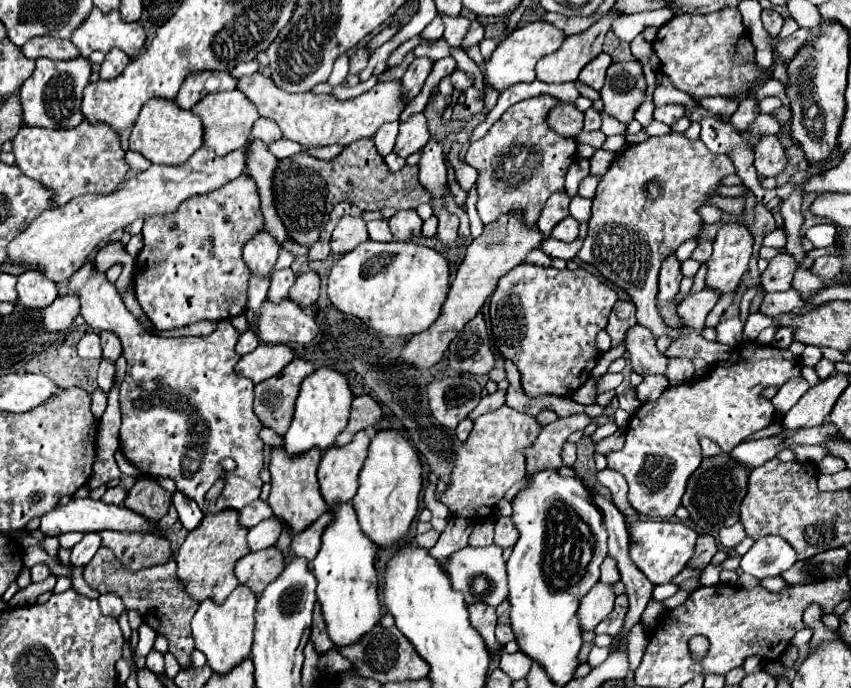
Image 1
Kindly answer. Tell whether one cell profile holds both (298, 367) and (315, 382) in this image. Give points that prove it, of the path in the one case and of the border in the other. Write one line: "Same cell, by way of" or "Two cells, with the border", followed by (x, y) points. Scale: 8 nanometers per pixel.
Two cells, with the border (282, 437), (290, 428), (300, 385), (305, 376), (313, 373), (315, 369)

